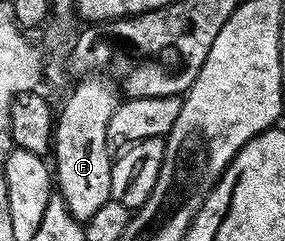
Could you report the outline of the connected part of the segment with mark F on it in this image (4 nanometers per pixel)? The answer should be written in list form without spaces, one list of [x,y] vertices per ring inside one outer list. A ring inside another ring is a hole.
[[[85,77],[81,83],[65,99],[65,104],[59,107],[59,114],[55,119],[55,130],[53,133],[53,146],[51,148],[52,158],[57,158],[55,163],[55,187],[65,198],[67,209],[78,221],[88,221],[95,217],[98,209],[103,209],[103,205],[111,198],[111,148],[105,130],[107,121],[111,121],[111,113],[115,113],[119,102],[119,87],[116,82],[105,77]]]

